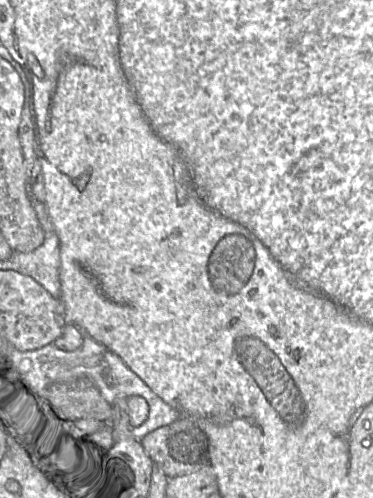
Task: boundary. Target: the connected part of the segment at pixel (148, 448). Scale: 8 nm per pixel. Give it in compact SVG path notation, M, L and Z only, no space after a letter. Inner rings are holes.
M178 418L177 421L148 433L139 443L145 457L168 479L195 472L209 465L207 436L187 418Z

